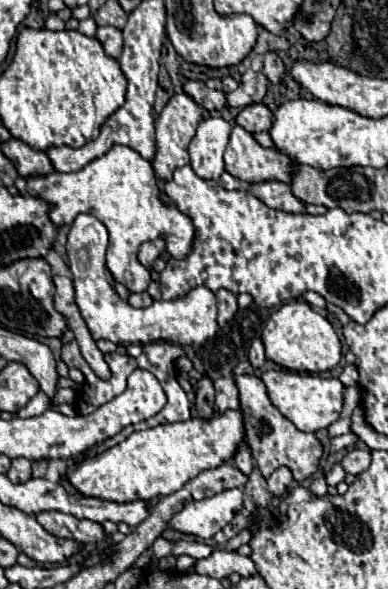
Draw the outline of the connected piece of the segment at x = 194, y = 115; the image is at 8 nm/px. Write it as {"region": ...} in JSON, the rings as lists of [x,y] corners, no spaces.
{"region":[[[176,93],[168,105],[162,109],[162,113],[156,119],[156,155],[152,159],[152,169],[160,181],[168,181],[172,179],[172,173],[184,165],[188,165],[188,143],[192,141],[196,127],[200,123],[200,119],[204,117],[204,109],[198,107],[192,97],[188,97],[186,93]]]}

